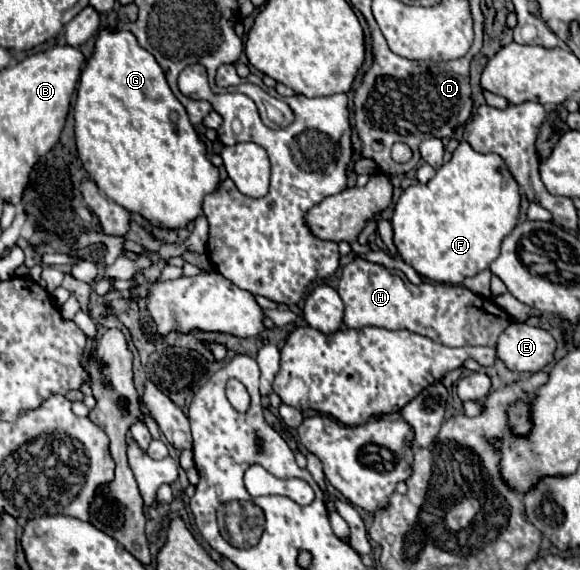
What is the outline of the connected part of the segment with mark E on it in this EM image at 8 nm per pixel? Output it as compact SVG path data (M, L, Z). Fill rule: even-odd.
M510 323L498 339L498 359L520 373L536 373L550 365L554 351L556 339L548 331L526 323Z

